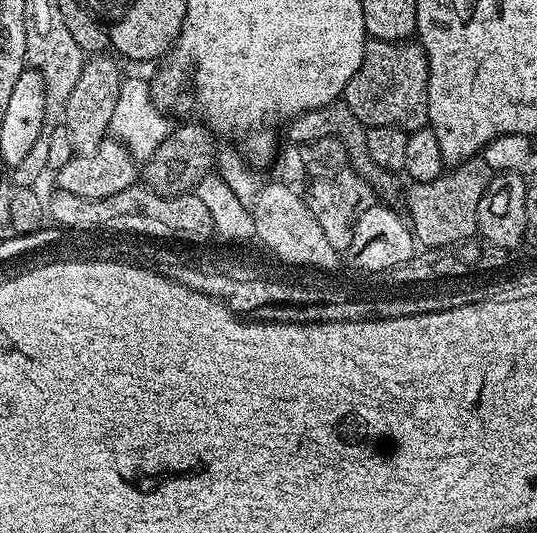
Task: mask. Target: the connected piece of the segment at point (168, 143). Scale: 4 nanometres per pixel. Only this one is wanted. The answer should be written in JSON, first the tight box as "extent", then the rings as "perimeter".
{"extent":[141,120,217,198],"perimeter":[[[187,120],[184,126],[176,125],[165,140],[158,144],[153,156],[141,166],[141,178],[153,194],[175,198],[179,194],[190,194],[204,177],[212,173],[217,162],[216,135],[198,120]]]}

